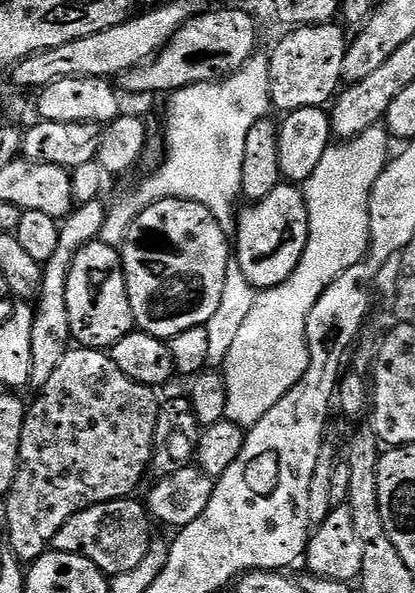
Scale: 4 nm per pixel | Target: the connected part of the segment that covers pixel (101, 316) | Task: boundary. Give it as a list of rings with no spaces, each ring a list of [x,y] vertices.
[[[96,240],[77,252],[65,284],[65,304],[69,308],[72,339],[88,350],[110,351],[121,336],[136,329],[133,308],[129,308],[123,260],[116,247]]]

